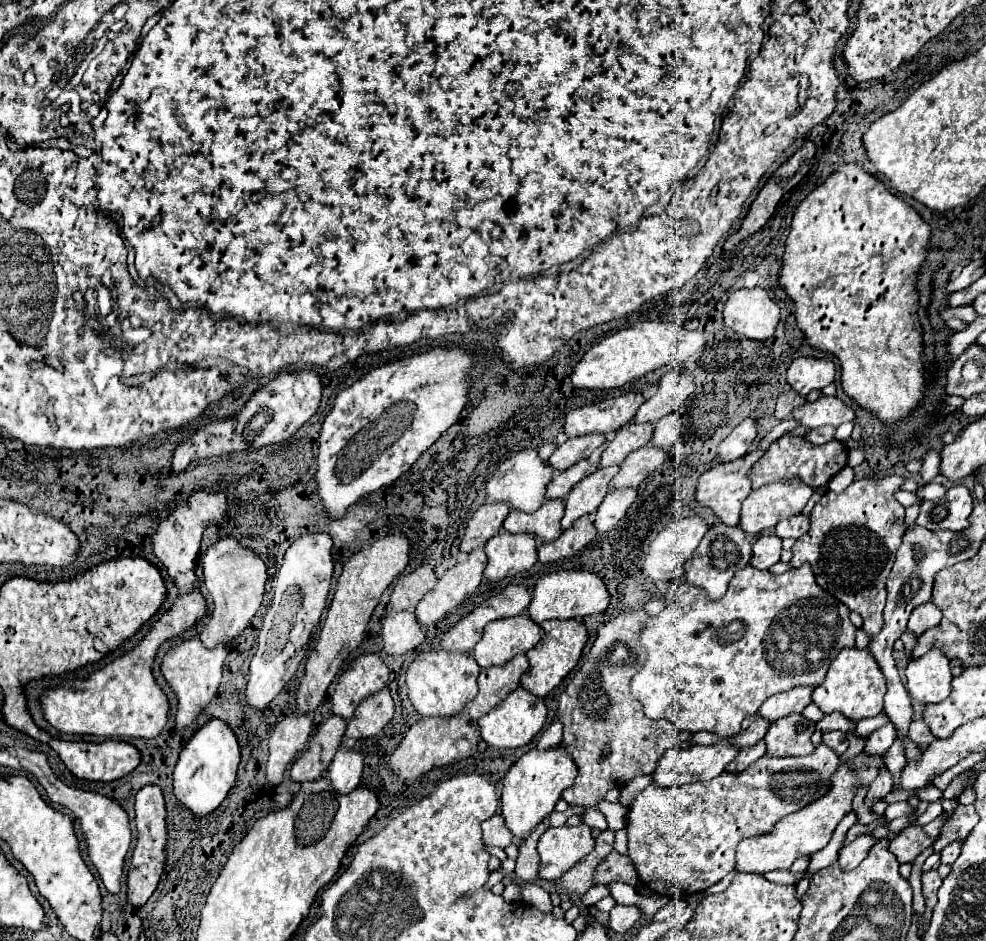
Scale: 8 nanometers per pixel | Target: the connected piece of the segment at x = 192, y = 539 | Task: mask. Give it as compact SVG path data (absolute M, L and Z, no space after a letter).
M198 490L194 492L186 502L178 504L168 518L164 518L154 536L152 536L152 552L156 558L166 566L168 574L174 578L179 573L192 570L198 558L198 550L201 548L201 540L204 530L210 524L222 522L222 516L226 514L226 496L224 492L208 492L208 490Z

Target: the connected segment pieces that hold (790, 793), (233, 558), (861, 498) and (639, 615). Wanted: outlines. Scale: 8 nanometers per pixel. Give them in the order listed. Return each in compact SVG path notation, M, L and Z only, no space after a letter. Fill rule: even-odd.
M820 744L808 756L762 756L762 760L756 760L740 774L722 772L708 782L672 788L646 786L630 802L626 818L628 856L642 884L656 894L672 898L672 894L696 894L720 882L732 872L736 846L742 838L770 834L780 818L826 796L838 766L838 754Z
M224 536L204 552L204 556L200 558L200 566L204 574L204 586L214 598L214 610L204 618L204 630L200 632L200 640L208 648L220 642L230 644L234 636L246 630L252 616L260 608L266 584L266 564L256 552L240 546L234 536Z
M888 476L882 480L864 478L852 482L842 494L826 492L810 512L810 520L812 520L810 530L804 536L800 536L792 546L790 566L800 568L802 564L810 564L818 586L822 586L842 604L846 604L850 610L858 612L864 618L862 628L870 636L876 636L878 628L882 628L882 608L886 602L886 576L890 574L902 534L906 532L904 506L894 500L894 492L900 490L902 482L904 478L900 476Z
M644 610L636 612L622 612L610 622L604 622L598 628L598 638L592 644L592 650L582 656L582 666L580 670L572 676L572 680L566 684L564 692L558 698L558 720L564 726L564 736L562 744L566 752L572 756L574 764L578 766L578 776L570 788L564 790L562 798L570 806L582 806L586 812L582 814L582 822L590 828L606 830L606 818L602 812L596 810L596 804L604 800L606 792L612 788L622 788L628 780L642 776L642 774L652 774L658 766L658 760L662 754L678 744L678 728L670 724L668 720L650 720L642 712L642 704L630 694L630 678L642 668L646 662L646 650L640 644L640 634L646 626L648 614Z

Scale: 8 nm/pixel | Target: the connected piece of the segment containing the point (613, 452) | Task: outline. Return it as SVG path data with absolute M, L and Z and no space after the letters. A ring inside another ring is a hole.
M636 422L624 424L608 440L608 446L604 448L604 452L600 456L600 466L622 464L622 460L630 452L634 452L636 448L640 448L640 446L650 442L652 432L654 432L654 428L652 428L650 422L646 422L646 424L636 424Z

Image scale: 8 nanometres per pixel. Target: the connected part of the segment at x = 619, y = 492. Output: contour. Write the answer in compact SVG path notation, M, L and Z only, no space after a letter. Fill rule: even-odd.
M610 488L606 498L596 510L594 516L594 526L600 534L608 532L618 524L618 520L626 514L630 504L636 498L636 488Z

